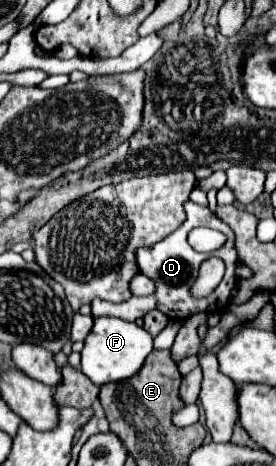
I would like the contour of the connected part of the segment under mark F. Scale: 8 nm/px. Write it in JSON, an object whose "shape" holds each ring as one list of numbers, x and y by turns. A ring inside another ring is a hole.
{"shape":[[94,317,94,327,84,339,82,349,82,373,96,385,112,383,118,379,130,379,140,371,146,355,152,351,152,337,136,323,118,317]]}

